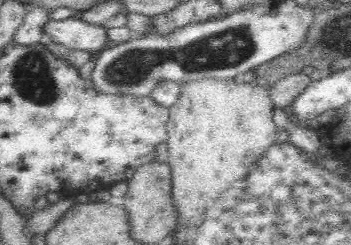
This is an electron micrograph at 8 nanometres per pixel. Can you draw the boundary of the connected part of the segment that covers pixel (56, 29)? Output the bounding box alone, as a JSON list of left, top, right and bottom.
[45,16,112,56]

